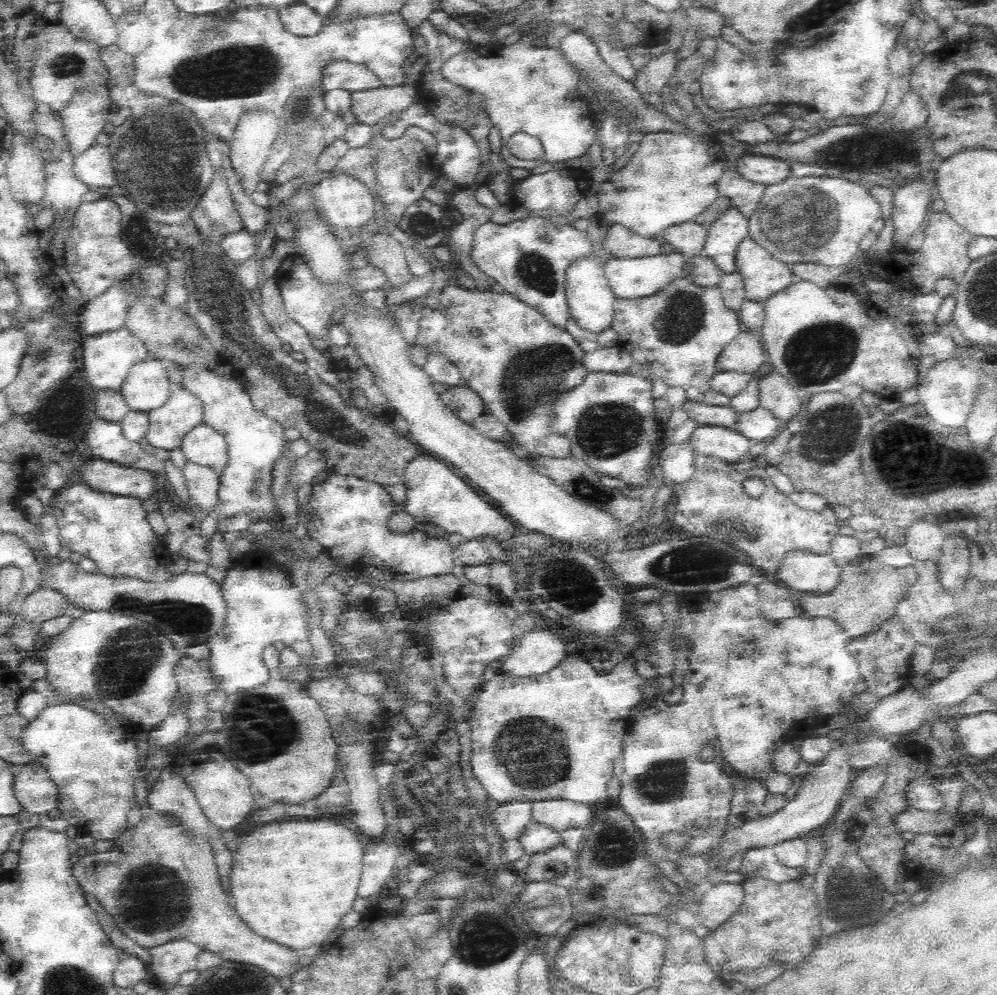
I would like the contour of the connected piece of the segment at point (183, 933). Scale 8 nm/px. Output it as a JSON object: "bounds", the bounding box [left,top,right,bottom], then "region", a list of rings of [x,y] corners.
{"bounds":[74,803,300,976],"region":[[[148,803],[137,807],[141,808],[141,821],[120,833],[114,850],[104,854],[87,852],[82,860],[79,859],[74,864],[74,874],[82,890],[96,897],[106,908],[106,912],[116,920],[116,926],[128,938],[146,949],[174,940],[186,940],[196,944],[201,950],[218,954],[223,960],[254,964],[272,976],[288,976],[296,972],[300,966],[298,952],[260,938],[238,916],[232,896],[227,894],[220,881],[209,841],[182,826],[172,812],[158,812]]]}

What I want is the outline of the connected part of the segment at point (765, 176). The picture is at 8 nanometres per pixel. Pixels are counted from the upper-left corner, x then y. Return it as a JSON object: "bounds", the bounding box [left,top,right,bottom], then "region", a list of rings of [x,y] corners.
{"bounds":[735,154,791,186],"region":[[[744,154],[735,164],[742,178],[766,186],[786,180],[791,175],[790,166],[788,161],[756,154]]]}

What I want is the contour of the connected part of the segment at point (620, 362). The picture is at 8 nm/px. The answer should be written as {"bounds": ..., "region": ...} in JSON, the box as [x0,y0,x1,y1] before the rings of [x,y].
{"bounds":[584,344,634,372],"region":[[[617,344],[615,347],[598,347],[596,350],[585,353],[584,366],[592,372],[628,372],[634,364],[632,355]]]}

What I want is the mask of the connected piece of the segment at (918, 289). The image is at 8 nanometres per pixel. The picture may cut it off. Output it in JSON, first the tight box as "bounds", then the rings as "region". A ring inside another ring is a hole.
{"bounds":[860,211,972,295],"region":[[[946,211],[931,212],[926,218],[927,227],[924,240],[917,251],[893,250],[884,256],[874,256],[865,259],[861,257],[860,262],[866,264],[868,270],[875,276],[880,276],[894,284],[900,284],[902,290],[909,290],[913,295],[934,291],[937,280],[950,278],[960,281],[968,271],[972,262],[968,256],[968,244],[972,235],[963,226],[956,224],[956,221]]]}

